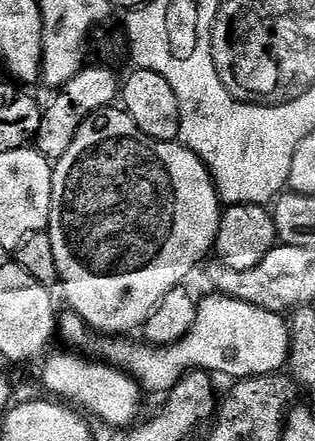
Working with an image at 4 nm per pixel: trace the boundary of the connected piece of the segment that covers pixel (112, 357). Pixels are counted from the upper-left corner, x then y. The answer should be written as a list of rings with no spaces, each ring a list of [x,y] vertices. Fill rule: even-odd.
[[[211,294],[203,301],[202,299],[196,305],[196,317],[194,326],[178,342],[166,345],[165,348],[157,348],[155,344],[139,342],[140,344],[131,344],[128,338],[113,338],[103,334],[97,334],[91,331],[83,318],[71,310],[64,310],[58,316],[58,336],[64,339],[69,349],[75,350],[80,354],[87,354],[97,361],[106,363],[111,368],[118,369],[119,372],[125,372],[132,377],[145,393],[161,392],[167,394],[180,384],[180,380],[190,372],[206,372],[215,374],[217,377],[229,376],[229,381],[249,380],[255,376],[275,376],[281,371],[280,368],[289,363],[292,350],[292,337],[290,335],[289,325],[285,317],[278,312],[267,312],[258,306],[250,306],[241,300],[235,300],[229,296]]]

